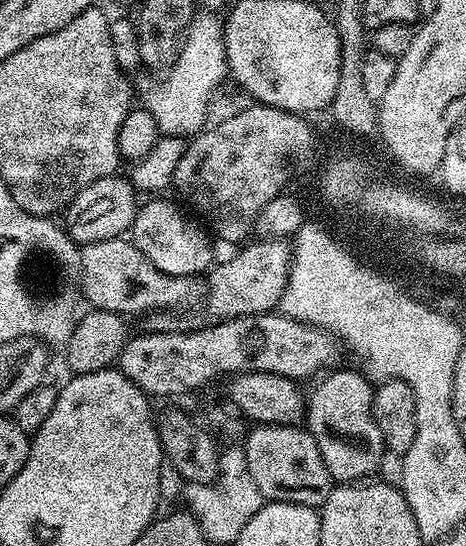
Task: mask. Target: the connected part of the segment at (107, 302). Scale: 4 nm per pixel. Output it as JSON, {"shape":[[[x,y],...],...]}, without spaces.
{"shape":[[[126,237],[81,244],[78,267],[82,271],[82,291],[90,302],[89,306],[99,311],[114,311],[123,317],[141,317],[151,311],[181,308],[181,303],[190,295],[189,278],[165,275]]]}

